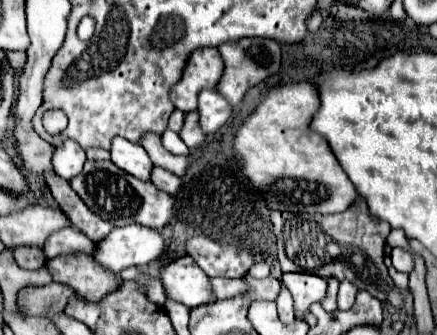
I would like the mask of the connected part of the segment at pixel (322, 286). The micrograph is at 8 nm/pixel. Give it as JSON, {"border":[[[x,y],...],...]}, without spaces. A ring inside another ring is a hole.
{"border":[[[284,274],[284,284],[294,298],[294,310],[298,318],[302,318],[312,302],[320,302],[328,288],[326,280],[314,278],[314,274]]]}

